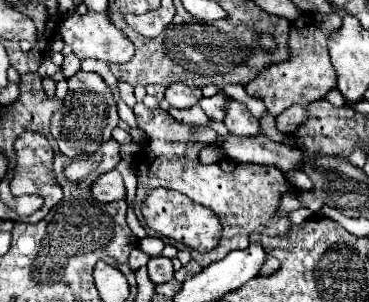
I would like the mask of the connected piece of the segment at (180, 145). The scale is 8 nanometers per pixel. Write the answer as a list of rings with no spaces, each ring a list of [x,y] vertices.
[[[144,103],[134,105],[134,115],[140,129],[146,133],[146,145],[140,159],[136,161],[138,193],[148,193],[156,187],[168,187],[188,195],[194,203],[212,209],[224,227],[224,257],[232,249],[246,249],[248,233],[252,229],[270,237],[282,237],[290,233],[292,223],[288,215],[302,207],[298,199],[300,189],[292,185],[278,167],[240,163],[244,167],[234,167],[234,171],[226,173],[218,163],[202,165],[198,161],[200,149],[190,143],[190,125],[174,121],[164,109],[148,109]]]

